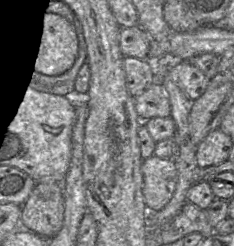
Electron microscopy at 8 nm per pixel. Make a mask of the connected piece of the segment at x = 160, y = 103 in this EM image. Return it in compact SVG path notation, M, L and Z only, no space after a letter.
M158 80L134 97L134 107L141 121L155 117L170 117L168 96Z

